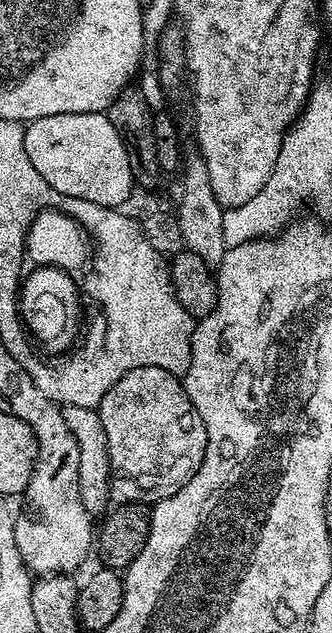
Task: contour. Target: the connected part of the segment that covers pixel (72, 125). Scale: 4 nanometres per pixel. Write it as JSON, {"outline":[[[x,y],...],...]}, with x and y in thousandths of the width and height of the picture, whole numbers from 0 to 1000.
{"outline":[[[304,175],[169,179],[157,185],[93,188],[75,204],[72,242],[84,242],[84,254],[96,254],[108,273],[120,273],[169,305],[364,329],[392,300],[407,300],[398,261],[386,254],[392,237],[349,197],[337,197],[328,180]]]}

